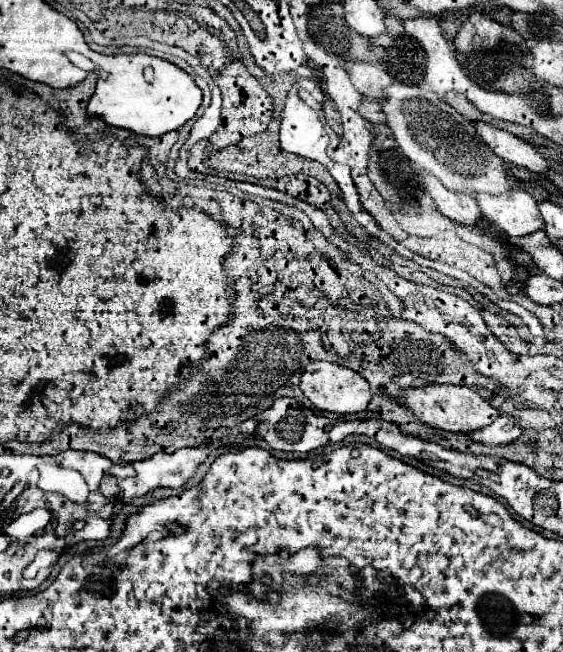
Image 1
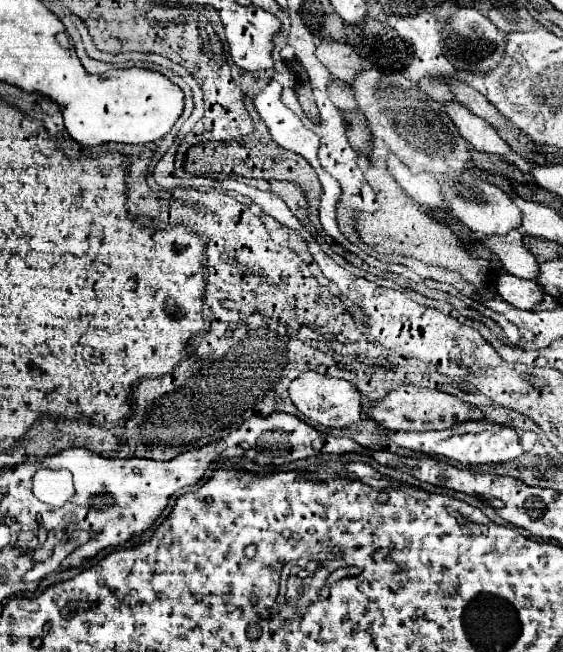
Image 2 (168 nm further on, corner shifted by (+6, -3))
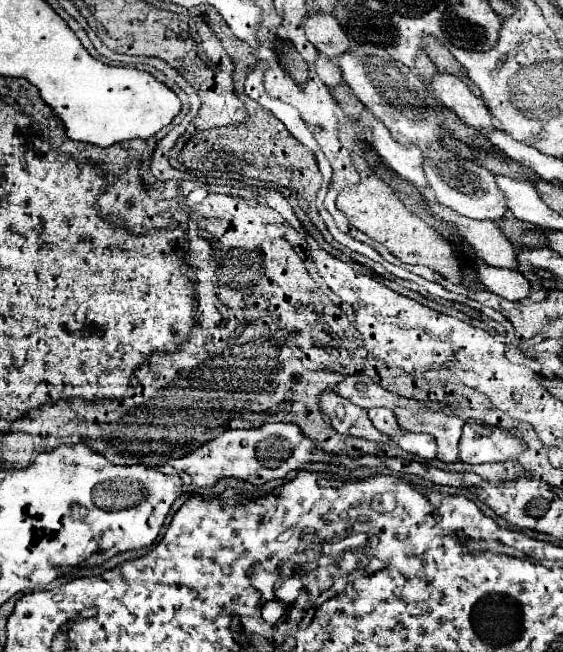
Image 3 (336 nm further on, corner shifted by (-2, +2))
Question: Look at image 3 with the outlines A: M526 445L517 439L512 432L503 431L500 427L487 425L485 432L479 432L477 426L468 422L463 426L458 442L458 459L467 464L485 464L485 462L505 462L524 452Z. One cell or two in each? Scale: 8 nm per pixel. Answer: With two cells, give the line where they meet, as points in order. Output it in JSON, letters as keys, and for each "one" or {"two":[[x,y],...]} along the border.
{"A":"one"}

